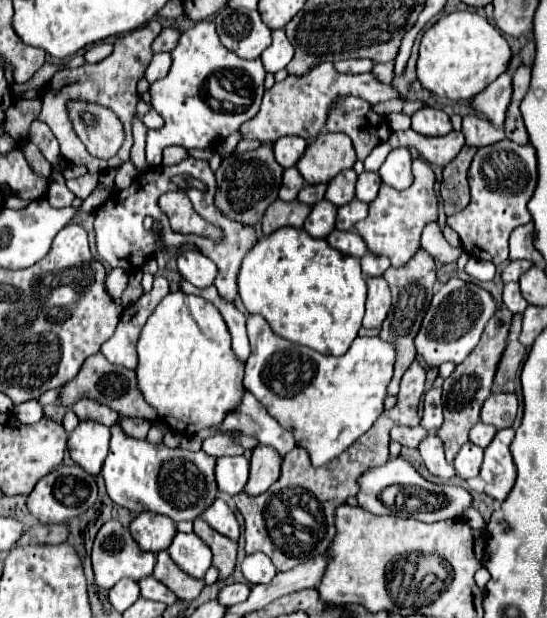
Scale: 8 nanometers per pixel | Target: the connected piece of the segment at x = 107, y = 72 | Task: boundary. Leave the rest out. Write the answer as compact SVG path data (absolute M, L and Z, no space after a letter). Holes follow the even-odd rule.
M153 19L145 25L139 27L123 37L119 37L113 45L113 53L109 57L105 57L103 61L95 63L95 65L81 65L77 69L63 69L59 73L55 73L55 77L51 79L51 83L45 87L45 95L43 95L43 109L39 113L39 121L47 123L53 131L53 135L57 137L59 145L61 145L61 155L73 163L73 165L85 165L89 169L89 173L95 171L105 171L107 167L119 167L129 159L129 151L133 147L133 137L131 137L131 119L135 113L135 105L139 101L137 97L137 81L145 75L145 69L153 57L151 53L151 41L159 35L162 25L158 20ZM67 101L85 101L85 103L97 103L97 105L105 105L111 107L113 113L119 117L119 121L123 123L123 131L125 131L125 141L121 145L121 149L107 161L99 161L95 157L91 157L87 153L87 149L79 137L73 131L71 119L67 115Z

